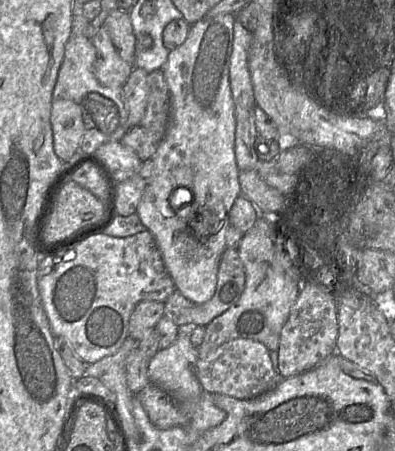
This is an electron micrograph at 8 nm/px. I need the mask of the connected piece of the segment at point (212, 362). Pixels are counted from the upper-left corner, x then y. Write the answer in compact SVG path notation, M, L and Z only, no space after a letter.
M234 339L197 361L197 376L204 391L239 400L252 399L274 389L283 379L274 369L270 351L261 342Z

